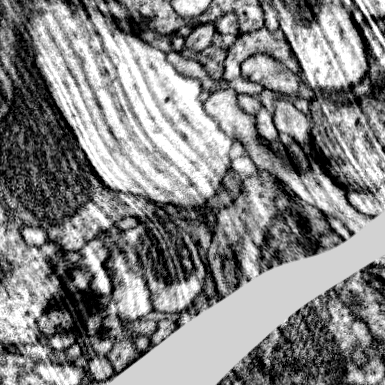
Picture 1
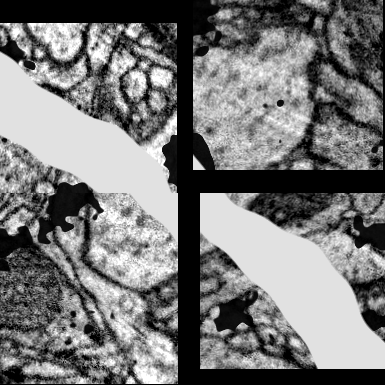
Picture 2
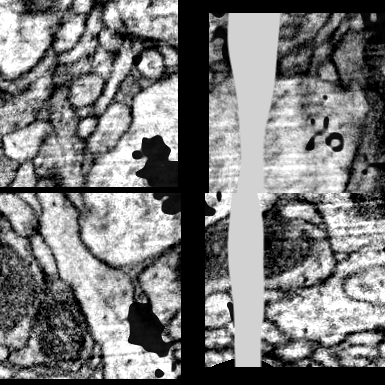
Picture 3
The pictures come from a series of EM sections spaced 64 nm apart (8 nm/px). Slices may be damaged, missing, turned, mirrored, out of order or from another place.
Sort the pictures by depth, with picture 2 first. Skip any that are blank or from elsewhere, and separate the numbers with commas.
2, 3, 1

